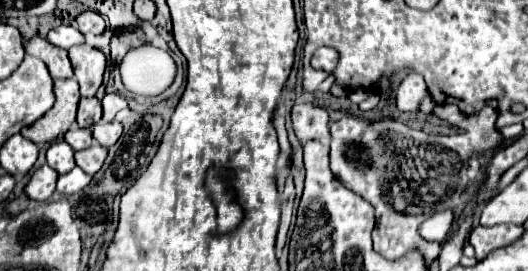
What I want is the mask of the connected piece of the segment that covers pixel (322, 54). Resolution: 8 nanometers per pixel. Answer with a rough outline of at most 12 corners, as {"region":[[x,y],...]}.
{"region":[[324,46],[314,53],[311,66],[331,73],[339,54]]}

